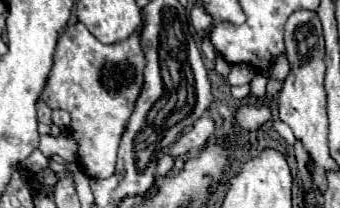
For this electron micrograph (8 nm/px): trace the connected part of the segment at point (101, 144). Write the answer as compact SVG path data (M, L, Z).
M77 22L57 42L43 100L49 108L61 108L71 114L71 136L79 144L79 162L91 178L109 178L115 172L119 138L141 92L143 68L145 56L139 46L139 30L123 42L101 44Z

